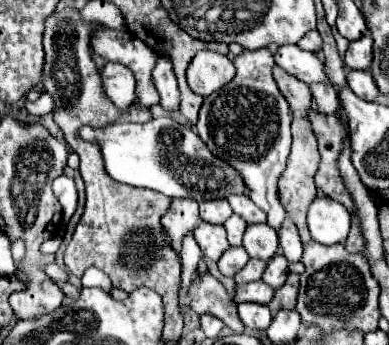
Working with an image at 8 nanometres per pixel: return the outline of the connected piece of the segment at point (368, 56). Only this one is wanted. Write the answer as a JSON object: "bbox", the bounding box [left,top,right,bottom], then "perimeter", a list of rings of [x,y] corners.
{"bbox":[345,35,373,69],"perimeter":[[[365,35],[357,41],[353,41],[345,55],[345,65],[349,69],[369,69],[373,61],[373,39],[371,35]]]}

